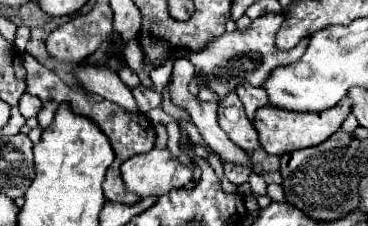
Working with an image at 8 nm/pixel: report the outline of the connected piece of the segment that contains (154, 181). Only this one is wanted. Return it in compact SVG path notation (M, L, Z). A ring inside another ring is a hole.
M153 147L147 153L139 153L121 165L125 187L141 197L165 195L171 189L191 183L191 169L173 159L173 153L165 147Z

